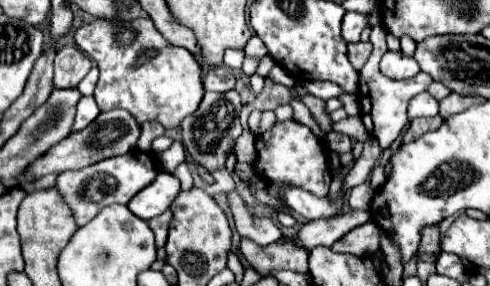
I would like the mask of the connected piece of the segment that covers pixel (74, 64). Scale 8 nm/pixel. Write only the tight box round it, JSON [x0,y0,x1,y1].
[55,47,91,89]

